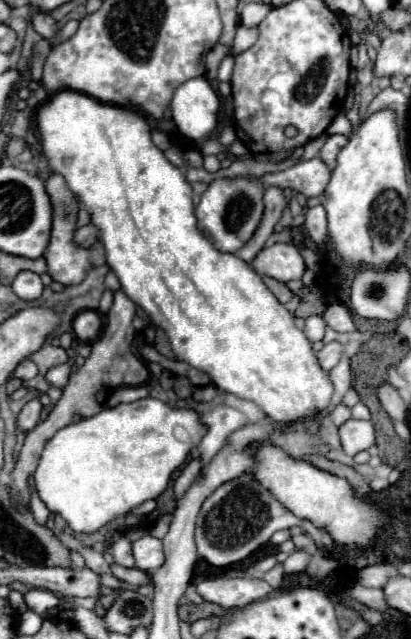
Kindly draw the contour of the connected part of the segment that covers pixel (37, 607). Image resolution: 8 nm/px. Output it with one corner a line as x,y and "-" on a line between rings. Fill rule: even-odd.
30,589
24,593
24,599
28,609
32,609
38,615
46,615
49,610
60,605
60,599
54,593
44,589

